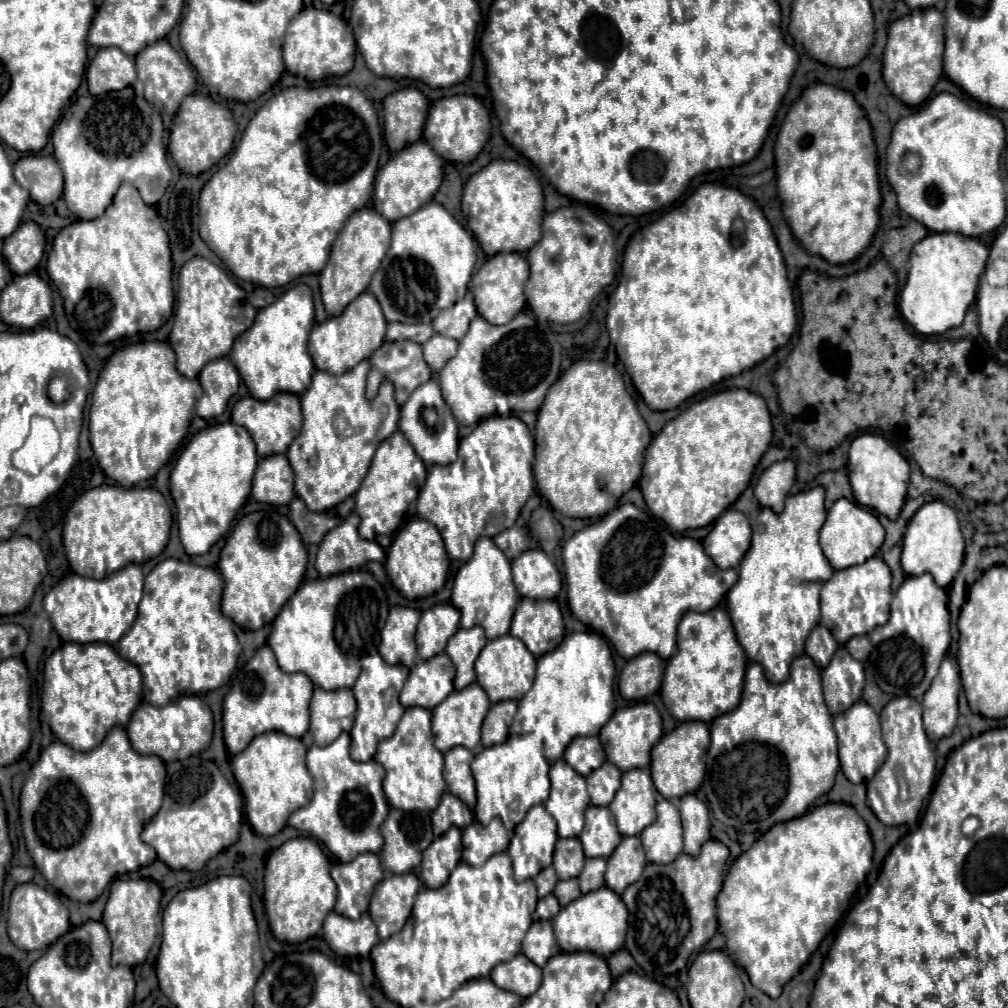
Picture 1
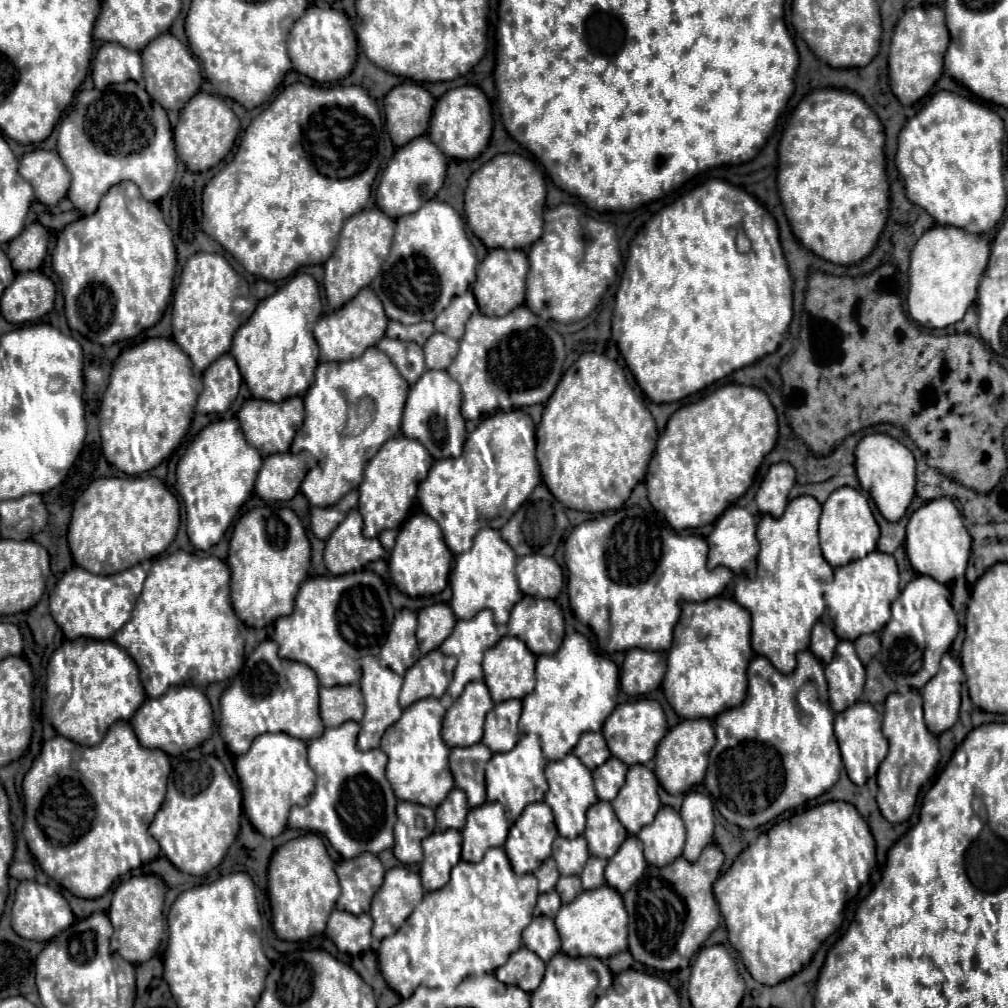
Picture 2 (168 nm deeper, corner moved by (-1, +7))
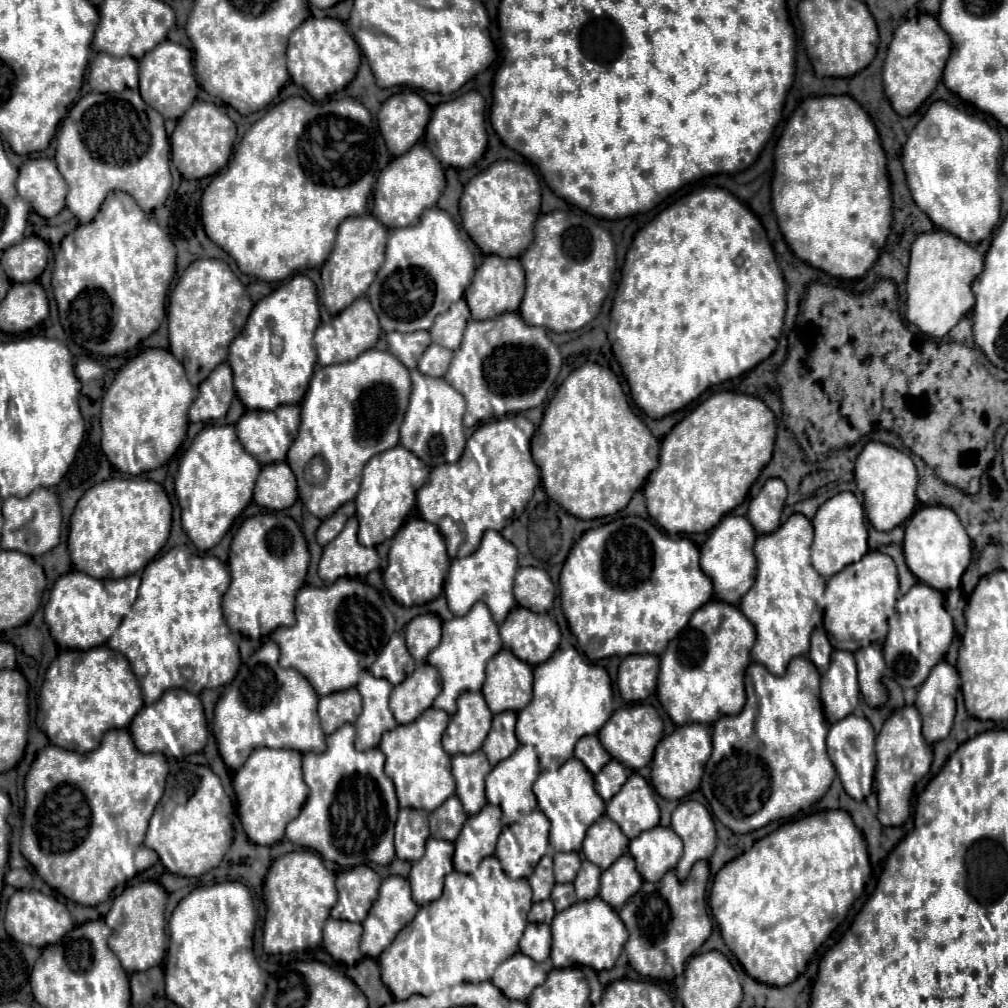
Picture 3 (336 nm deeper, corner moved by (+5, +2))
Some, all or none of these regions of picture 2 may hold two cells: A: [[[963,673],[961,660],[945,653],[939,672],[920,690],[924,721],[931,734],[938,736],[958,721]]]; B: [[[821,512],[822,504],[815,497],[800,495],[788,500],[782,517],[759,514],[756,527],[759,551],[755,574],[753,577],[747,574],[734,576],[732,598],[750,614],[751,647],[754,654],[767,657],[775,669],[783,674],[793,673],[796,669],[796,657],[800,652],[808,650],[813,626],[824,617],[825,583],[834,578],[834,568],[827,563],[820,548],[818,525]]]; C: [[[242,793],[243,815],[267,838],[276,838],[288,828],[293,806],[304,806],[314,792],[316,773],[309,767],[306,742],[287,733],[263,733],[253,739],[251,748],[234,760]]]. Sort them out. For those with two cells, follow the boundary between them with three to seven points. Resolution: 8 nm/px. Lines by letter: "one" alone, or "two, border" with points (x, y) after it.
A: one
B: one
C: one

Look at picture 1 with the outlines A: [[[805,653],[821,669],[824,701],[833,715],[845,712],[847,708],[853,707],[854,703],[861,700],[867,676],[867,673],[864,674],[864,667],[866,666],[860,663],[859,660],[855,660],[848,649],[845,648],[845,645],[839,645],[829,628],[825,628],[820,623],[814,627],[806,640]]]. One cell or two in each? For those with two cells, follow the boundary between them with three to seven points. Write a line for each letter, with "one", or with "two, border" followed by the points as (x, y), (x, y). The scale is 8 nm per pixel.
A: two, border (839, 645), (828, 664), (821, 669)

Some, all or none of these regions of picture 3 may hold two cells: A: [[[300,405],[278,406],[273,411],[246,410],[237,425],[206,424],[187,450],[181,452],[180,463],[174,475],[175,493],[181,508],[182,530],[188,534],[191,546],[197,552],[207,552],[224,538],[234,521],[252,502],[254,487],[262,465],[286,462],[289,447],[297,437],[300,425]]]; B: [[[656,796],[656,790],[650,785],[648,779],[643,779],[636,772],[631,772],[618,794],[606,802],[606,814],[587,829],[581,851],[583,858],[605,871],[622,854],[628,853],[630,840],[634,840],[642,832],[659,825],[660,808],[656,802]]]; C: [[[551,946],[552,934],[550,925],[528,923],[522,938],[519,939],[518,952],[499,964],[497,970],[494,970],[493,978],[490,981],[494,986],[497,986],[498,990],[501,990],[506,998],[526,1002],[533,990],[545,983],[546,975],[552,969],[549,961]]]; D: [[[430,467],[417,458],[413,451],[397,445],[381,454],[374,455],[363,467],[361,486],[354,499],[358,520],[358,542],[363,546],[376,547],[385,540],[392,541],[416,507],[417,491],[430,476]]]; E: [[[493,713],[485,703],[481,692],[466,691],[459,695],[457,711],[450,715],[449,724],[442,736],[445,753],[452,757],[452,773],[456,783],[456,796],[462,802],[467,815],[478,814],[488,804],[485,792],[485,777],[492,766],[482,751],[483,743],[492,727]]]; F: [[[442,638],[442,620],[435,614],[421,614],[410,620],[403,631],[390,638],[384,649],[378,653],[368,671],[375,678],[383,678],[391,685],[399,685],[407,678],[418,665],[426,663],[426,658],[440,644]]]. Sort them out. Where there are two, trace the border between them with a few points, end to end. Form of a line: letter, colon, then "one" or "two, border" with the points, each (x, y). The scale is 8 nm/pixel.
A: two, border (235, 425), (236, 436), (240, 444), (262, 464)
B: two, border (606, 815), (620, 827), (630, 839)
C: two, border (518, 951), (520, 950), (535, 961), (548, 960)
D: one
E: two, border (481, 749), (471, 753), (457, 753), (452, 757)
F: two, border (403, 631), (407, 651), (417, 665)

